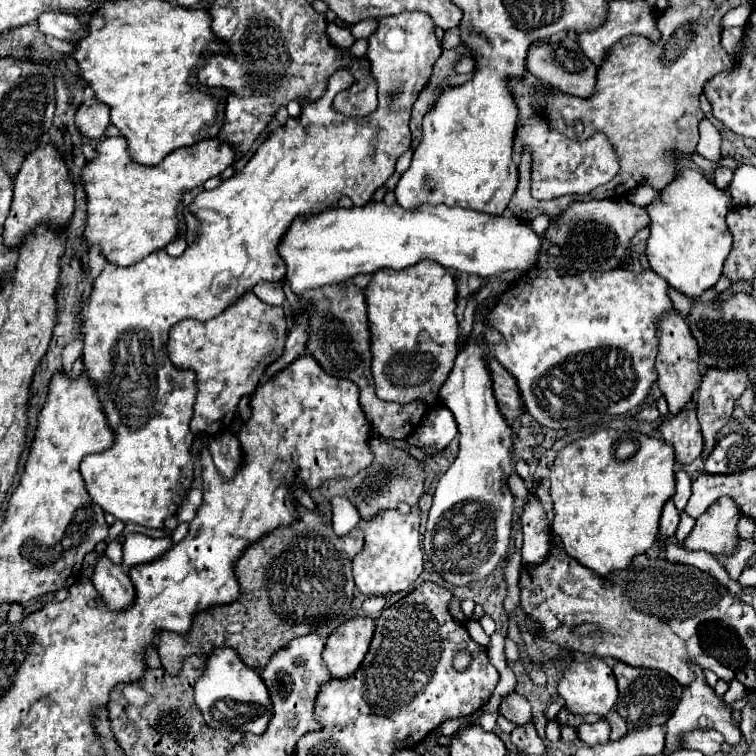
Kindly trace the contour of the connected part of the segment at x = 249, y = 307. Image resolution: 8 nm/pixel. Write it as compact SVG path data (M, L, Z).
M246 292L236 304L212 320L182 320L172 326L168 358L178 370L194 370L196 374L196 402L190 422L190 430L196 436L214 436L230 428L240 398L252 394L260 384L260 376L250 374L274 352L278 340L286 342L286 328L284 310L264 304L254 292Z

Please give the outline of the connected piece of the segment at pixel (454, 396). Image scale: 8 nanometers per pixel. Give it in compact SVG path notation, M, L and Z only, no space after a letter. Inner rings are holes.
M468 338L464 350L456 356L454 368L440 388L440 398L444 400L446 408L452 410L456 424L458 424L458 438L460 438L460 452L452 466L444 472L438 480L434 492L434 504L428 514L426 536L424 536L424 550L434 566L434 570L454 586L466 586L468 582L480 580L488 576L500 562L508 556L510 546L510 530L512 530L512 514L514 514L514 496L508 492L506 480L514 472L512 454L512 430L502 418L500 410L496 408L496 398L492 396L492 384L488 376L488 368L484 364L484 350L478 346L476 338Z

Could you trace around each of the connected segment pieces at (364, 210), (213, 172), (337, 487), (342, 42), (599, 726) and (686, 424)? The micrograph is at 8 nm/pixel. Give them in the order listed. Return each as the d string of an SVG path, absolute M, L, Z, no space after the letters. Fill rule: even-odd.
M368 202L366 206L354 206L350 210L326 208L316 216L302 216L294 220L290 232L286 232L280 242L280 256L286 262L286 280L290 282L294 294L302 294L304 290L346 282L358 274L372 274L380 268L402 270L418 264L420 260L432 260L444 268L452 268L464 274L476 274L480 278L488 278L504 270L528 270L538 262L540 236L534 234L530 226L522 220L508 216L490 216L476 210L448 208L442 204L422 204L416 210L404 210L400 204L386 206L384 202Z
M104 138L96 146L96 156L86 162L82 168L82 186L88 200L88 214L86 214L86 228L84 228L84 248L100 246L100 254L116 266L132 266L146 258L148 254L166 248L170 240L174 240L178 230L176 220L176 206L184 192L200 186L200 180L214 178L222 174L230 164L234 164L234 154L230 152L228 144L222 144L218 138L202 140L188 148L178 148L172 154L168 154L162 164L156 166L142 166L130 160L128 156L128 144L124 144L124 138Z
M372 438L370 440L370 450L374 454L374 460L368 468L360 470L356 476L352 478L340 478L340 480L328 480L320 486L320 492L326 500L334 498L334 496L346 496L356 510L360 512L360 516L372 518L376 512L380 510L388 510L388 508L396 508L396 504L406 502L410 506L414 506L422 492L424 492L424 470L422 470L422 462L412 458L406 450L392 446L390 442L382 440L382 438Z
M330 24L328 26L328 36L338 48L350 48L356 42L352 32L346 26L340 26L340 24Z
M598 720L598 722L594 722L594 724L582 722L582 724L576 728L576 734L578 734L578 738L580 738L584 744L596 746L596 744L608 742L610 728L604 726L604 720Z
M682 410L680 414L664 420L658 430L662 438L674 446L676 460L680 464L690 464L702 454L704 438L700 432L696 410Z

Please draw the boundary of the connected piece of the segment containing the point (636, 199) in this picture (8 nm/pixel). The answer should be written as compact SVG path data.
M636 188L630 196L628 202L636 204L636 206L648 206L648 202L652 202L652 198L656 198L658 192L654 188Z

